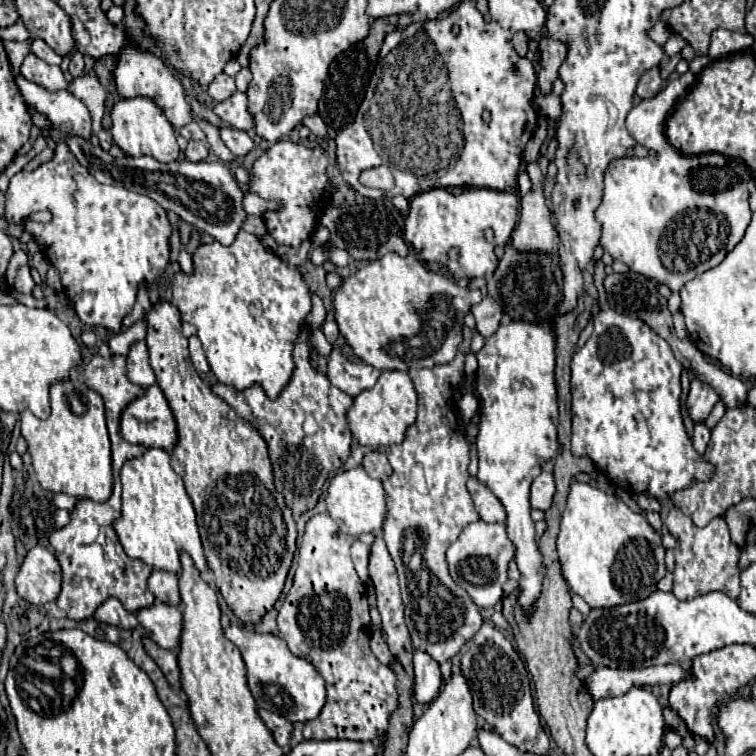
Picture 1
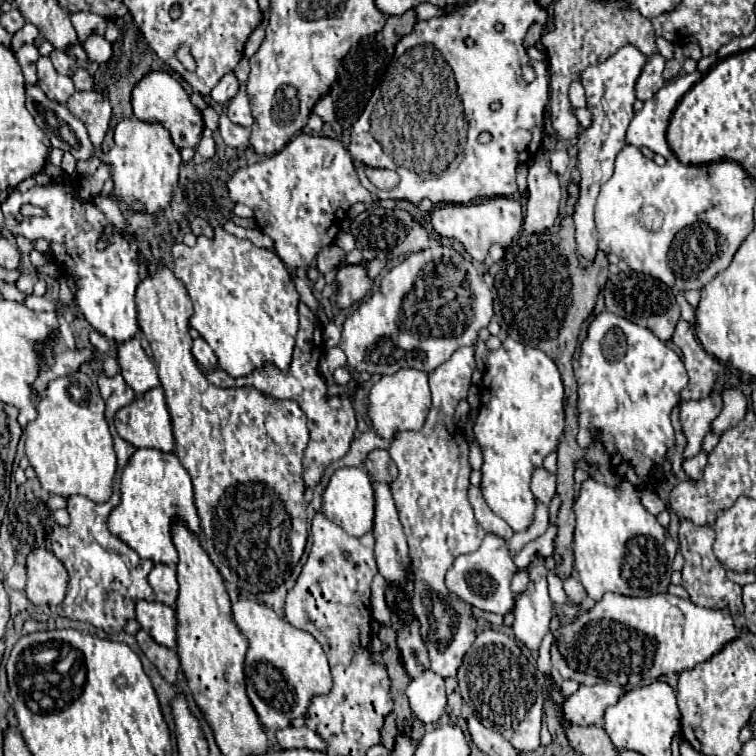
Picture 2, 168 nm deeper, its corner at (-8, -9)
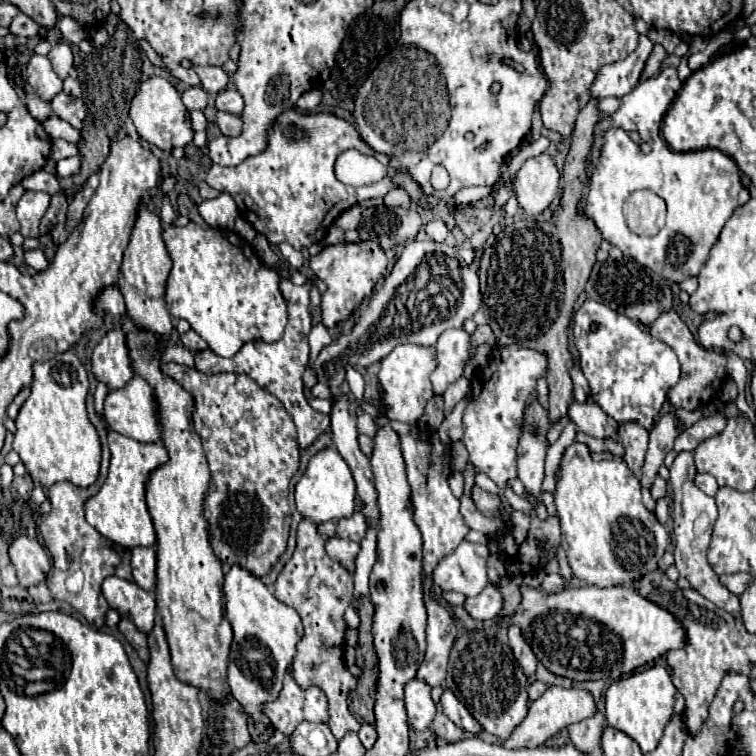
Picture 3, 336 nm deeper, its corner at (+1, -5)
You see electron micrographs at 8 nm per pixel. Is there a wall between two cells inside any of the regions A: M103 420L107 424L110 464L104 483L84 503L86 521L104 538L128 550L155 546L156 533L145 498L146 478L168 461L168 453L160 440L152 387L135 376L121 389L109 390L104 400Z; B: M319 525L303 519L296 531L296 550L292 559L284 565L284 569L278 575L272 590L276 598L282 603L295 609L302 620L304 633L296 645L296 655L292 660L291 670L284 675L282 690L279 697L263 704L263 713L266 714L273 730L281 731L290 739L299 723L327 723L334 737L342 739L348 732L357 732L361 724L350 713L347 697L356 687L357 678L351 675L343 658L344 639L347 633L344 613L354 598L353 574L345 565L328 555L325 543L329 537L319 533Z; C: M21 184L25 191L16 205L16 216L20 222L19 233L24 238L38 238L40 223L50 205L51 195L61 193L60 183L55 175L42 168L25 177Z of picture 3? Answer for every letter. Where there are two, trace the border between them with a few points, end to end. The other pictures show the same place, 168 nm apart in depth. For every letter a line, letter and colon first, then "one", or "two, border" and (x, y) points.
A: two, border (107, 426), (109, 425), (117, 432), (142, 442), (160, 441)
B: two, border (291, 670), (297, 684), (302, 687), (315, 684), (323, 692), (328, 704), (327, 722)
C: two, border (25, 190), (43, 190), (50, 196)

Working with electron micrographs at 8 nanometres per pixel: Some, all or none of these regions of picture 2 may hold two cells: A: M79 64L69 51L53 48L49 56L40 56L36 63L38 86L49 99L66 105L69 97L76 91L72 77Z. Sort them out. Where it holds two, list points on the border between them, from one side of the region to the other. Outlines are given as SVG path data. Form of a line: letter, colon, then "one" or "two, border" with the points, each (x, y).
A: two, border (48, 56), (50, 63), (60, 74), (71, 77)

